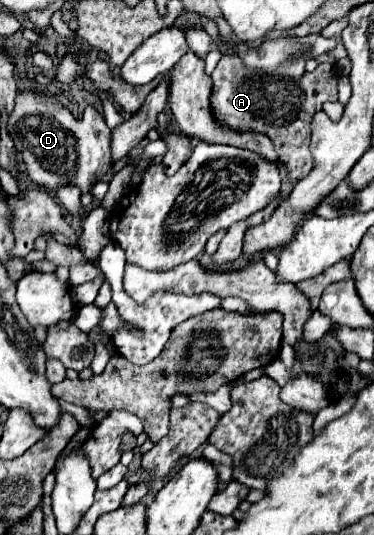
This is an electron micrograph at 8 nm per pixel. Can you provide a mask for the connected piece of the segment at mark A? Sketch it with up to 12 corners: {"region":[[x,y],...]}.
{"region":[[222,56],[214,114],[272,138],[292,182],[312,168],[310,124],[338,100],[334,64],[260,88]]}

